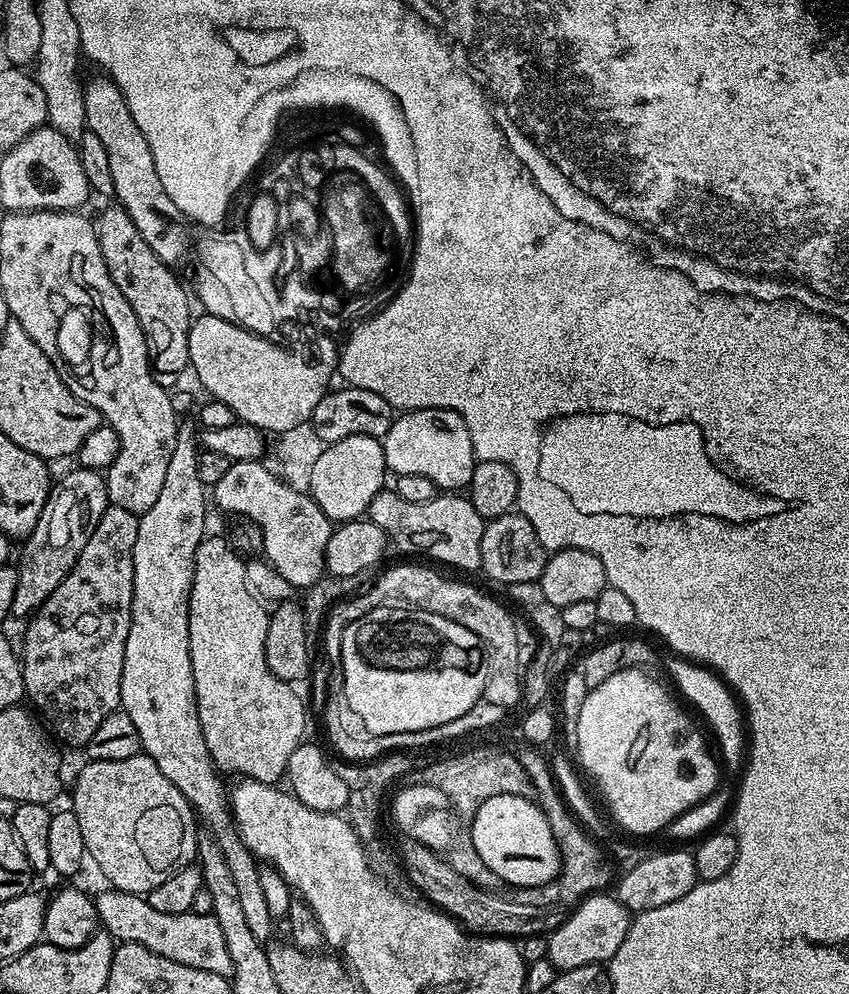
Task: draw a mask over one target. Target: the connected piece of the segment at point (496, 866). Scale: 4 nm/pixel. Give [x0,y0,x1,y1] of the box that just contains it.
[471,794,560,889]

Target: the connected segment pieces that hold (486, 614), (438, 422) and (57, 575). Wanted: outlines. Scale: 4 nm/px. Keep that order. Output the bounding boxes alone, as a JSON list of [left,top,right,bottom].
[[322,563,522,710],[382,408,478,490],[11,466,110,617]]

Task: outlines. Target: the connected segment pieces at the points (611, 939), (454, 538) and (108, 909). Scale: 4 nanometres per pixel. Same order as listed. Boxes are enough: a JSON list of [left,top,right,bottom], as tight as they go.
[[548,894,630,972],[366,490,485,568],[95,892,232,977]]

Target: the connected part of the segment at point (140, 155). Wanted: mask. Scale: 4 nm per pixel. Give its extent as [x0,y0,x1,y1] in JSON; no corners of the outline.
[84,78,189,266]

